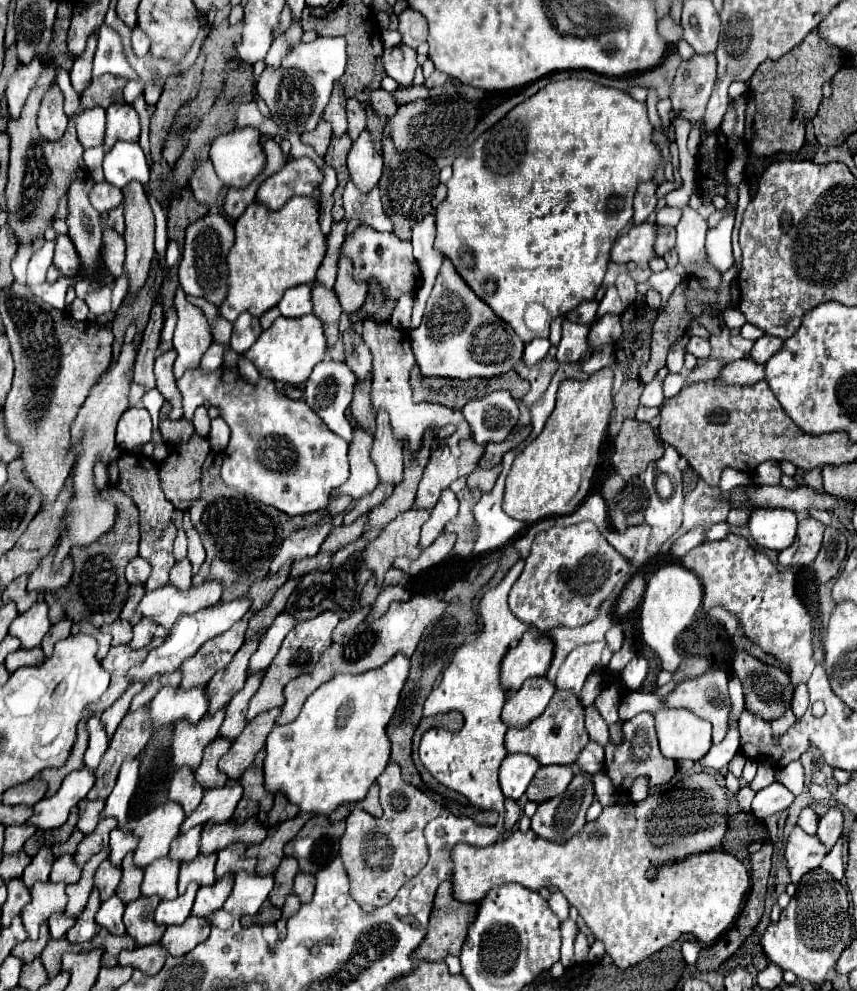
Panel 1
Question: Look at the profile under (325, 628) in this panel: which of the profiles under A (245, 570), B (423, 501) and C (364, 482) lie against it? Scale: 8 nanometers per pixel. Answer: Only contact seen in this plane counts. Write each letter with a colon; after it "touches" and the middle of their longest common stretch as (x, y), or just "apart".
A: apart
B: apart
C: apart

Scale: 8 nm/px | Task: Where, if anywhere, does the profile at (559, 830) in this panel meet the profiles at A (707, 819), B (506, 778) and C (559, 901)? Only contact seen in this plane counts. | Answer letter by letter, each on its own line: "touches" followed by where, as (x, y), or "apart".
A: touches (554, 841)
B: apart
C: apart

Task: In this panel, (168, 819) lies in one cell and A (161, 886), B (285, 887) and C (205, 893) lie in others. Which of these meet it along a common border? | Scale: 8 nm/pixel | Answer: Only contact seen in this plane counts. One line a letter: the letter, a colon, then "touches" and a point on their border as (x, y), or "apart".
A: touches (155, 859)
B: apart
C: apart

